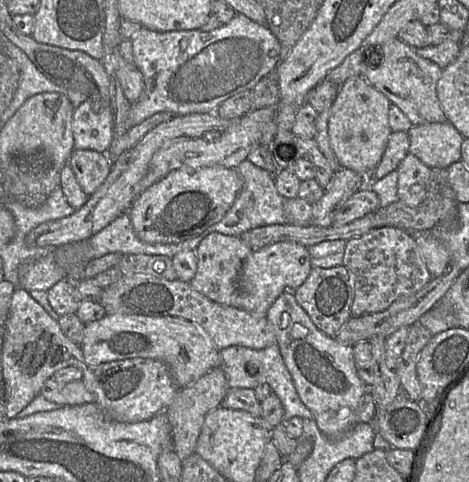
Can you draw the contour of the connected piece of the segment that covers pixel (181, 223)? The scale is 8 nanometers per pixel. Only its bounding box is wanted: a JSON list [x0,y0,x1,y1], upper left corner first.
[128,166,243,243]

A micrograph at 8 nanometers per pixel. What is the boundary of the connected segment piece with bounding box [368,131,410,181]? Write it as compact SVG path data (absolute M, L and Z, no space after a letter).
M405 131L391 132L380 162L368 177L369 181L381 179L392 171L396 171L401 161L409 153L409 136Z

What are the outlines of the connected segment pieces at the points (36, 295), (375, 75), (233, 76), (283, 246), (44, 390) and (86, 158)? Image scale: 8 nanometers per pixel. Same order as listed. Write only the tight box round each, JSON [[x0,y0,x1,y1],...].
[[18,249,65,321],[361,38,448,125],[129,13,281,127],[237,242,311,316],[39,377,95,406],[68,150,110,196]]

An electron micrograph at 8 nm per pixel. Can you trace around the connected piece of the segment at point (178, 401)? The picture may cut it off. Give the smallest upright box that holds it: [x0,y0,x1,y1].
[165,365,228,461]

